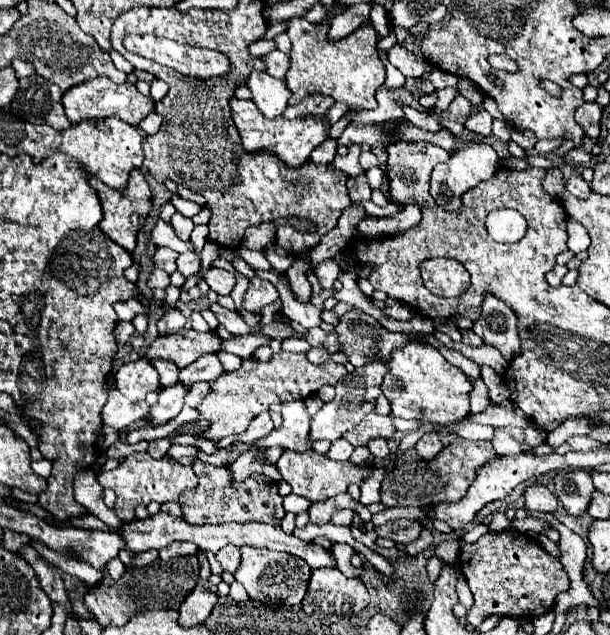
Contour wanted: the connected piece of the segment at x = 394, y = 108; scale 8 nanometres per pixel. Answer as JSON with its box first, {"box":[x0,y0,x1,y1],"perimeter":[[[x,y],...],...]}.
{"box":[352,85,430,123],"perimeter":[[[382,85],[380,87],[380,105],[372,111],[356,113],[352,117],[352,123],[382,123],[382,121],[388,121],[388,119],[402,119],[404,113],[402,113],[400,103],[408,105],[408,107],[414,107],[416,111],[430,113],[430,109],[424,109],[404,85],[396,87],[396,89],[388,89],[388,87]]]}

